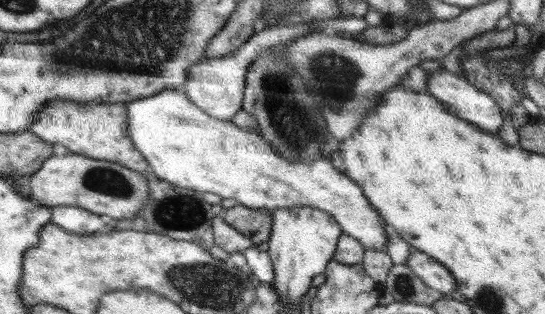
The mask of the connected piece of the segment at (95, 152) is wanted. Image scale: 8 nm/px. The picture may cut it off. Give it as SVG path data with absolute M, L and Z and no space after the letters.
M72 100L50 102L38 110L36 120L30 124L28 132L36 134L49 143L61 144L70 152L103 161L116 162L122 166L146 173L149 164L144 155L136 149L129 136L128 112L125 103L80 104Z

